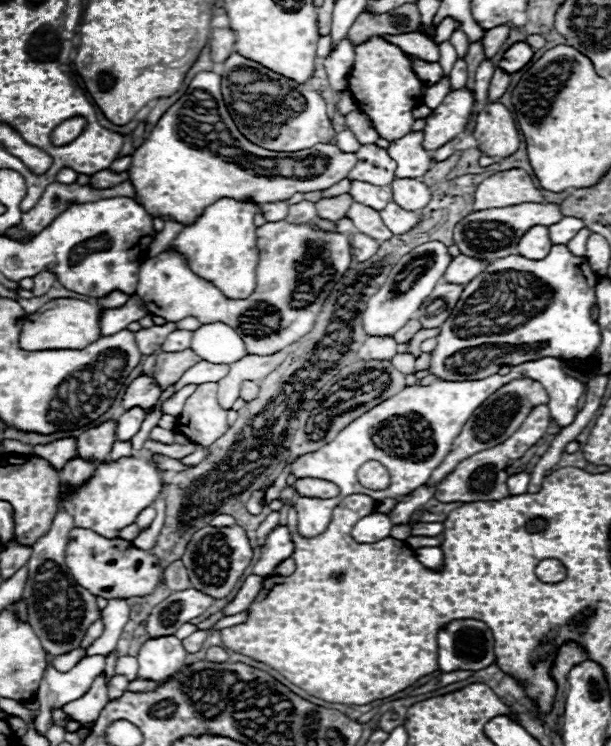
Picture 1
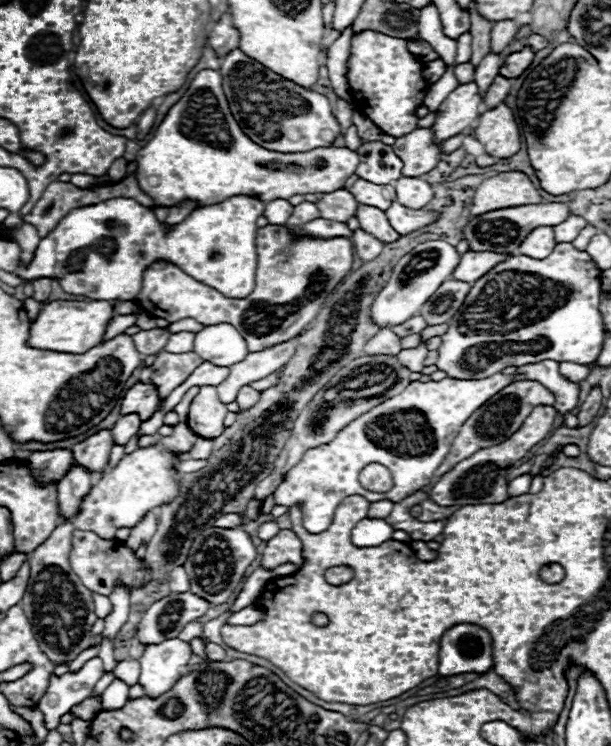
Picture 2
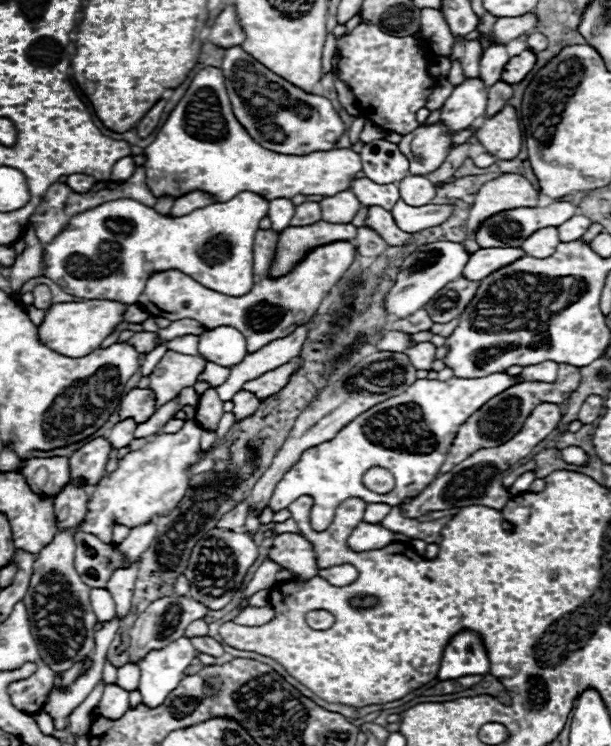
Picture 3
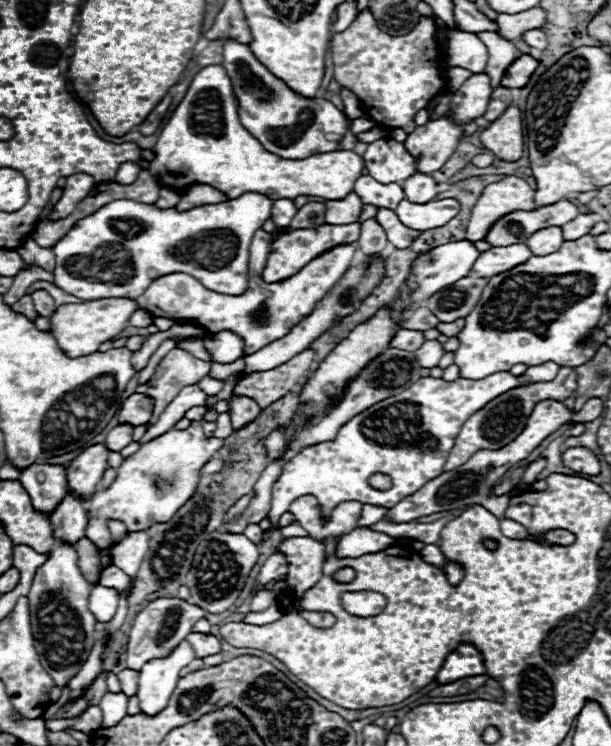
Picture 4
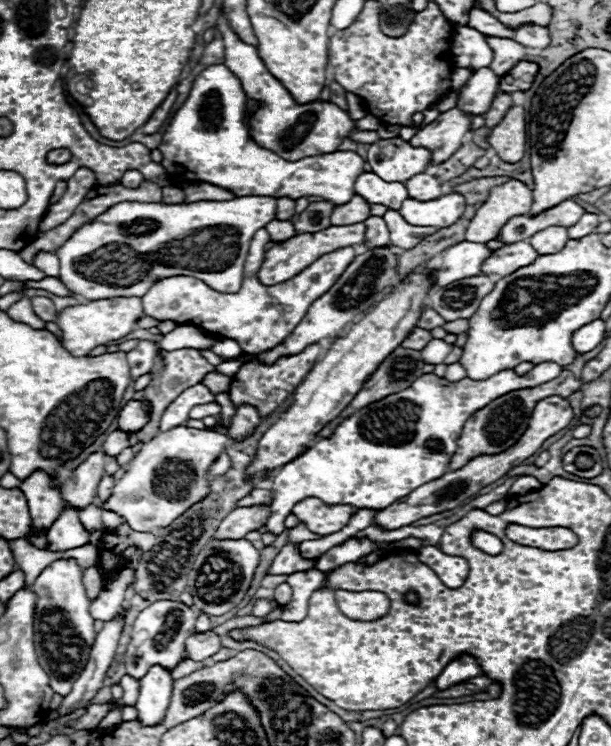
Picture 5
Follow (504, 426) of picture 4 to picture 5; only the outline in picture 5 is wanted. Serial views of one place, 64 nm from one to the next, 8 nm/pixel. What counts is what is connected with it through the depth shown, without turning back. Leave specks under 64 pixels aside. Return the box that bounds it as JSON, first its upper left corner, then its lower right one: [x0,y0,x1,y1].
[450,370,580,470]

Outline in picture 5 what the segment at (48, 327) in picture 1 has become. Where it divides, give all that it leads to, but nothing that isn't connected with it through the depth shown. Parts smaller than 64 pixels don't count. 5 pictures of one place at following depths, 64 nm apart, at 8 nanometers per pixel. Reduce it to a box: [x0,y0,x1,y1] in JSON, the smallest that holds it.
[58,298,144,356]

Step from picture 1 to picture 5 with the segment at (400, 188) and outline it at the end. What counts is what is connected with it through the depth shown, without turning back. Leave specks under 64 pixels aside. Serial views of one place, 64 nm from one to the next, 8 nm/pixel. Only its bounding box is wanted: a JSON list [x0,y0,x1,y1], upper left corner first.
[404,172,442,200]

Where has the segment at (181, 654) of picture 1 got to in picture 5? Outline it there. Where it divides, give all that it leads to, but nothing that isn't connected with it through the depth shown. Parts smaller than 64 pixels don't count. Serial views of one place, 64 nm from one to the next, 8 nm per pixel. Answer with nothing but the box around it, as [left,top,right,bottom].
[136,666,172,726]

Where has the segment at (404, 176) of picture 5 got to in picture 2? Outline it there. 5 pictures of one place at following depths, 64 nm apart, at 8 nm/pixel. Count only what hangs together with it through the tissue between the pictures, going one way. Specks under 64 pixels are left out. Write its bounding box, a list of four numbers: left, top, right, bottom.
[358,142,402,184]

